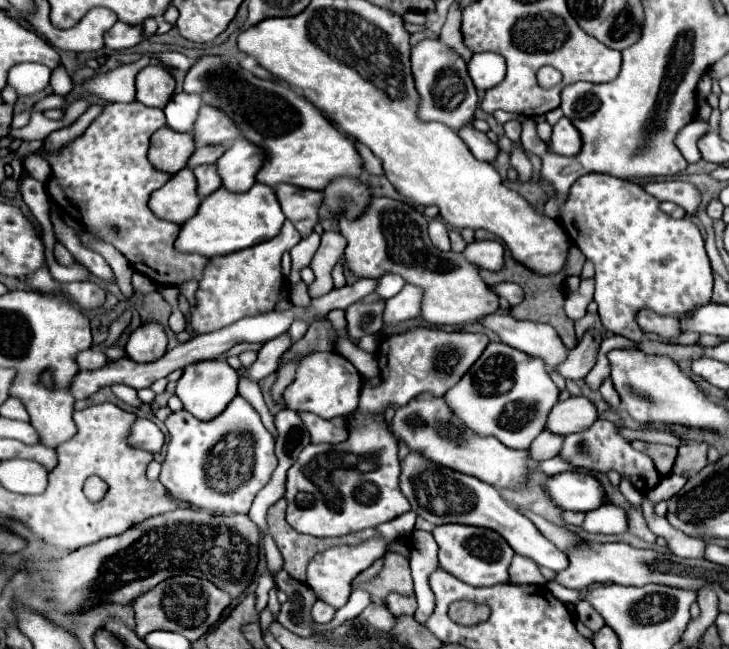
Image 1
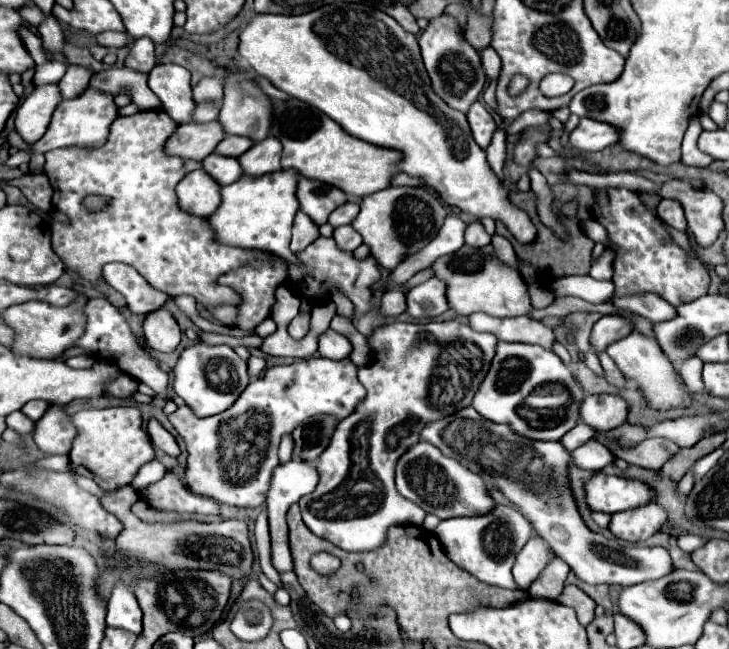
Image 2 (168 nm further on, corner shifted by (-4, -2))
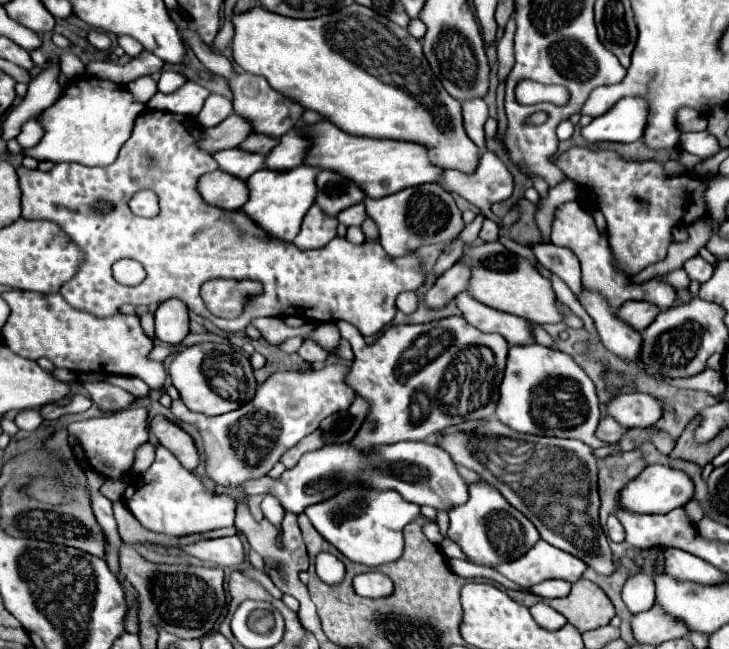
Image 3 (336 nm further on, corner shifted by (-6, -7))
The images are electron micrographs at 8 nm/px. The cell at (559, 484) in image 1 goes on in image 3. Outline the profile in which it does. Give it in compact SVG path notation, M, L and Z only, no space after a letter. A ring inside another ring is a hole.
M649 465L645 467L645 471L641 471L641 475L633 481L629 481L617 497L617 507L623 511L631 511L631 513L667 513L671 509L683 507L693 495L693 483L691 479L681 473L675 471L671 467L665 465Z

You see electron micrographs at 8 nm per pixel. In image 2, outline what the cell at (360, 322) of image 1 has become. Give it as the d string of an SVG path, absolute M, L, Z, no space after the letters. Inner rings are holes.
M387 290L383 294L383 302L381 302L381 312L385 316L397 316L401 312L405 312L407 308L407 298L403 292L399 290Z

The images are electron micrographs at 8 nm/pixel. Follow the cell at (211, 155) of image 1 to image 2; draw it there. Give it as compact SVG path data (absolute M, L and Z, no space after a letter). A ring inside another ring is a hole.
M225 136L225 140L217 146L215 152L227 154L227 156L241 156L241 154L245 154L251 146L253 146L251 138L245 138L245 136Z

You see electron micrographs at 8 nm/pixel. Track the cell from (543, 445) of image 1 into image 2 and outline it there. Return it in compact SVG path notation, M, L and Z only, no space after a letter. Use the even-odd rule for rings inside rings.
M579 422L579 426L575 426L573 430L569 430L561 438L561 442L563 442L563 446L567 446L567 450L575 450L577 446L583 446L585 442L589 442L593 436L595 436L595 428Z

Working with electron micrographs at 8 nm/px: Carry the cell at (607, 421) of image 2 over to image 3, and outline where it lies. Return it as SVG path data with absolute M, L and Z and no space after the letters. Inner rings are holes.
M621 393L607 403L607 415L617 419L621 427L651 427L661 417L661 401L645 393Z

